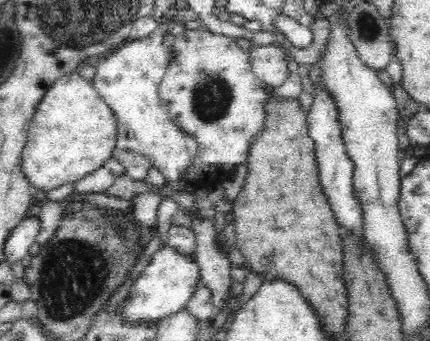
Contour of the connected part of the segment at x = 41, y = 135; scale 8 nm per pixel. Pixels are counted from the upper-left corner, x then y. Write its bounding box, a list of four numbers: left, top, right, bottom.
[22,71,116,191]

